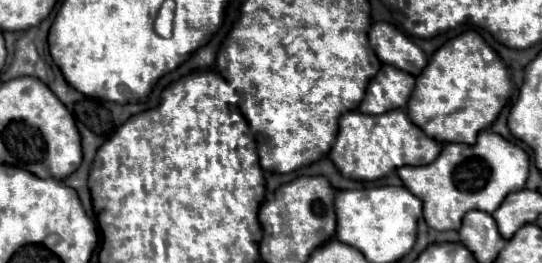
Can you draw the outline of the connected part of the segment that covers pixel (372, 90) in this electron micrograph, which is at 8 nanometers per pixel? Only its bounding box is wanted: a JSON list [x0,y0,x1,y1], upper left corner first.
[360,65,414,115]

